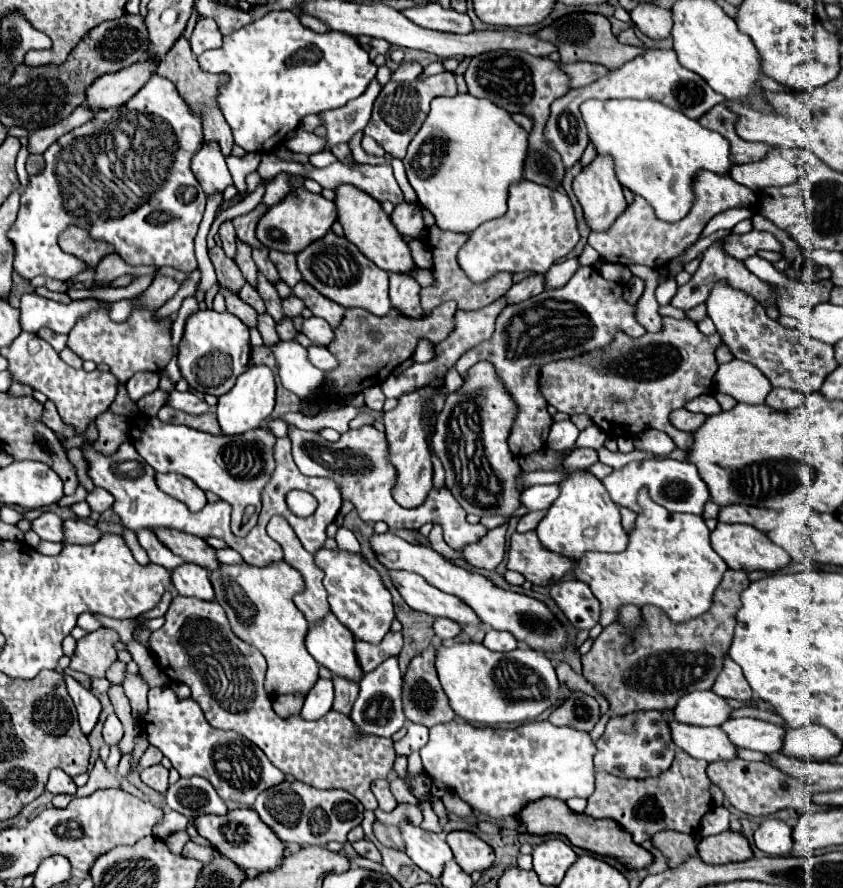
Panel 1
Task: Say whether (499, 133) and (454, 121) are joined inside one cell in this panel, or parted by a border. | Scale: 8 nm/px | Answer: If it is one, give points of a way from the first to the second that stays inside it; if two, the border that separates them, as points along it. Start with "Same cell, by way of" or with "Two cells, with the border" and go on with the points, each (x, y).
Same cell, by way of (477, 130)

